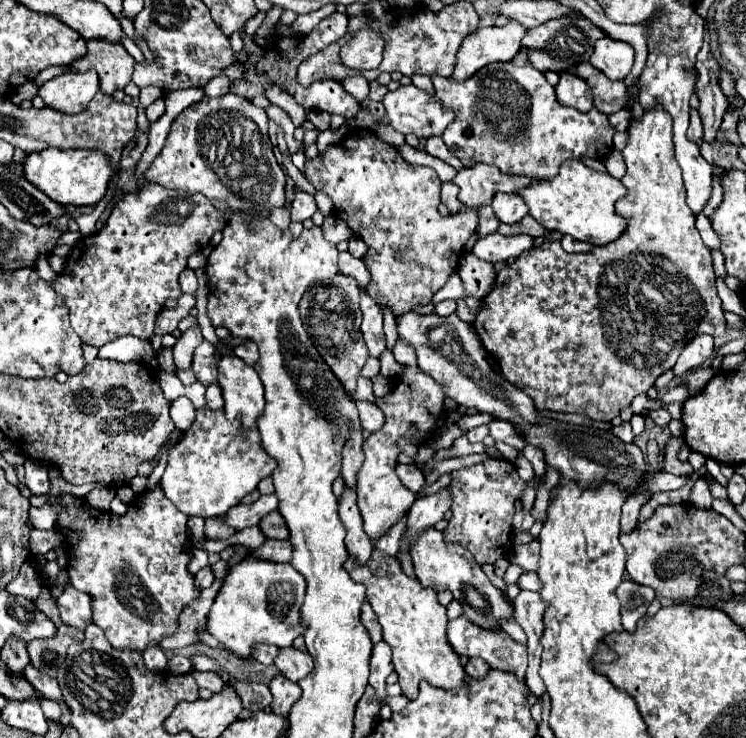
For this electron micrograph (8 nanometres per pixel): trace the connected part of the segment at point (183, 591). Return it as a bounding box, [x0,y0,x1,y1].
[55,485,199,651]

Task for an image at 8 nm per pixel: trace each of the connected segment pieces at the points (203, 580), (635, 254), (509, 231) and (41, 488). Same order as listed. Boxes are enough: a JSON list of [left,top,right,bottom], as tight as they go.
[[195,567,213,589],[473,105,725,421],[497,215,549,237],[25,459,49,495]]

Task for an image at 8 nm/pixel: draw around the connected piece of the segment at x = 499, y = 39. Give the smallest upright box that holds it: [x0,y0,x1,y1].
[451,19,527,81]

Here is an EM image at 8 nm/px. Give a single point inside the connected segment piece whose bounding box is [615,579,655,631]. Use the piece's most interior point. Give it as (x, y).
(634, 598)

